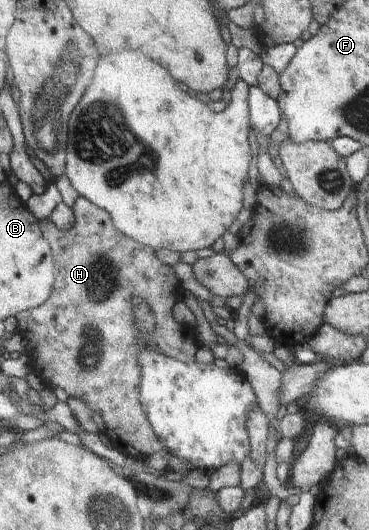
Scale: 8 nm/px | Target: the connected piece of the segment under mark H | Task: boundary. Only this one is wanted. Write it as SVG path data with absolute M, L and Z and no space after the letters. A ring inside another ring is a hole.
M79 196L74 205L75 224L71 230L61 230L52 220L40 221L44 237L51 242L57 267L55 288L51 298L38 307L19 313L17 334L22 336L26 344L28 355L32 361L32 372L41 377L49 387L60 387L68 396L82 398L104 421L108 439L118 451L136 460L145 460L162 449L166 449L164 442L158 437L151 421L148 419L141 402L141 367L135 355L139 347L139 332L135 324L132 299L144 298L155 313L157 326L151 334L155 346L160 353L170 358L188 362L196 362L196 349L200 341L197 330L188 324L181 324L174 319L172 309L182 296L187 294L181 281L171 266L162 263L154 248L137 242L116 229L111 213L100 206L94 205L87 197ZM132 257L140 257L144 265L148 265L148 273L144 281L130 281L126 263Z

